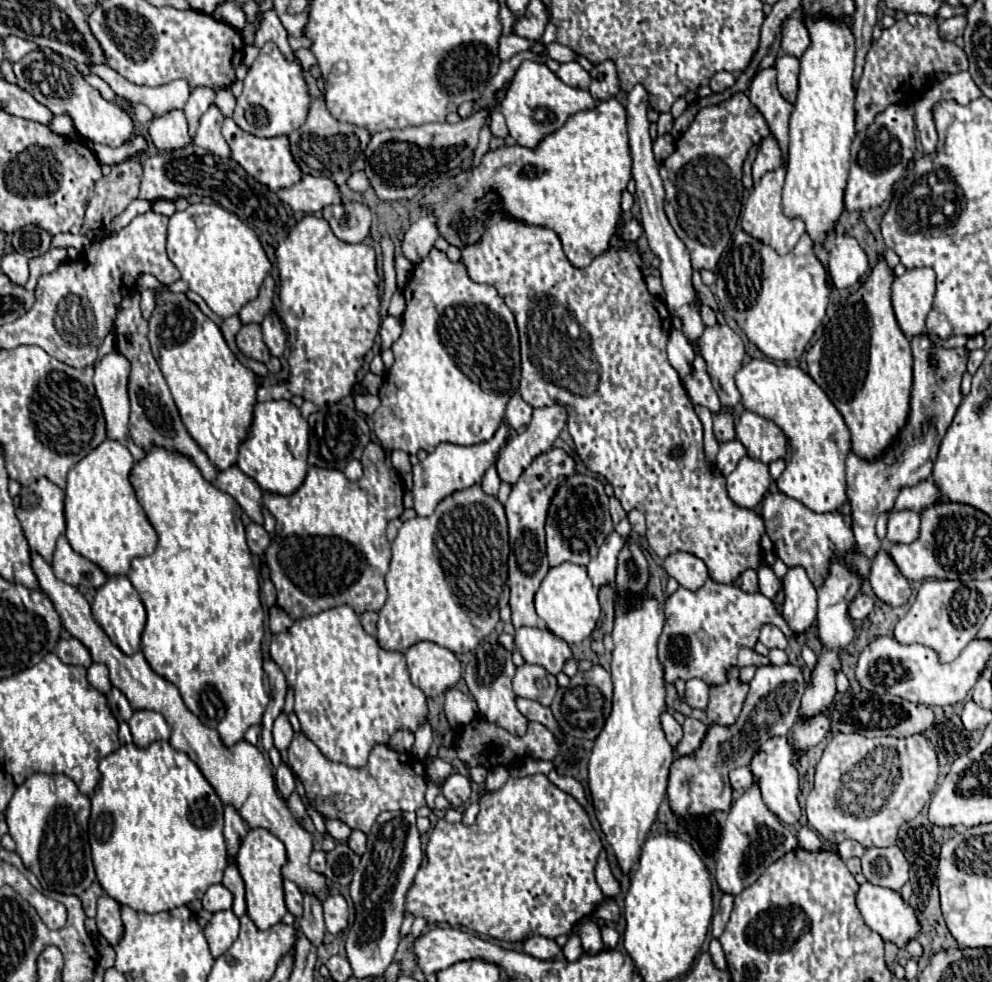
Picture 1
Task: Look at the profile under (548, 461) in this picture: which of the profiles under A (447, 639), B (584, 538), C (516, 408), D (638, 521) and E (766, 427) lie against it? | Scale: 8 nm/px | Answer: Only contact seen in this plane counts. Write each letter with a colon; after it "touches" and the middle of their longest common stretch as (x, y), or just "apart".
A: touches (508, 542)
B: touches (546, 516)
C: apart
D: apart
E: apart

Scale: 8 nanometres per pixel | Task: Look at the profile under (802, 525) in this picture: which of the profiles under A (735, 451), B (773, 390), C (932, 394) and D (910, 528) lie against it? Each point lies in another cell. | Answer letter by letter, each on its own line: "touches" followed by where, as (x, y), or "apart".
A: apart
B: touches (806, 505)
C: touches (855, 542)
D: apart

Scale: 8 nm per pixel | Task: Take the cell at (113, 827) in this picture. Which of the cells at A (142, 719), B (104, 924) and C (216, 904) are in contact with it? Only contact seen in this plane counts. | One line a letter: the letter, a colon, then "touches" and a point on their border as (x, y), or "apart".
A: touches (150, 744)
B: touches (113, 898)
C: touches (209, 887)

